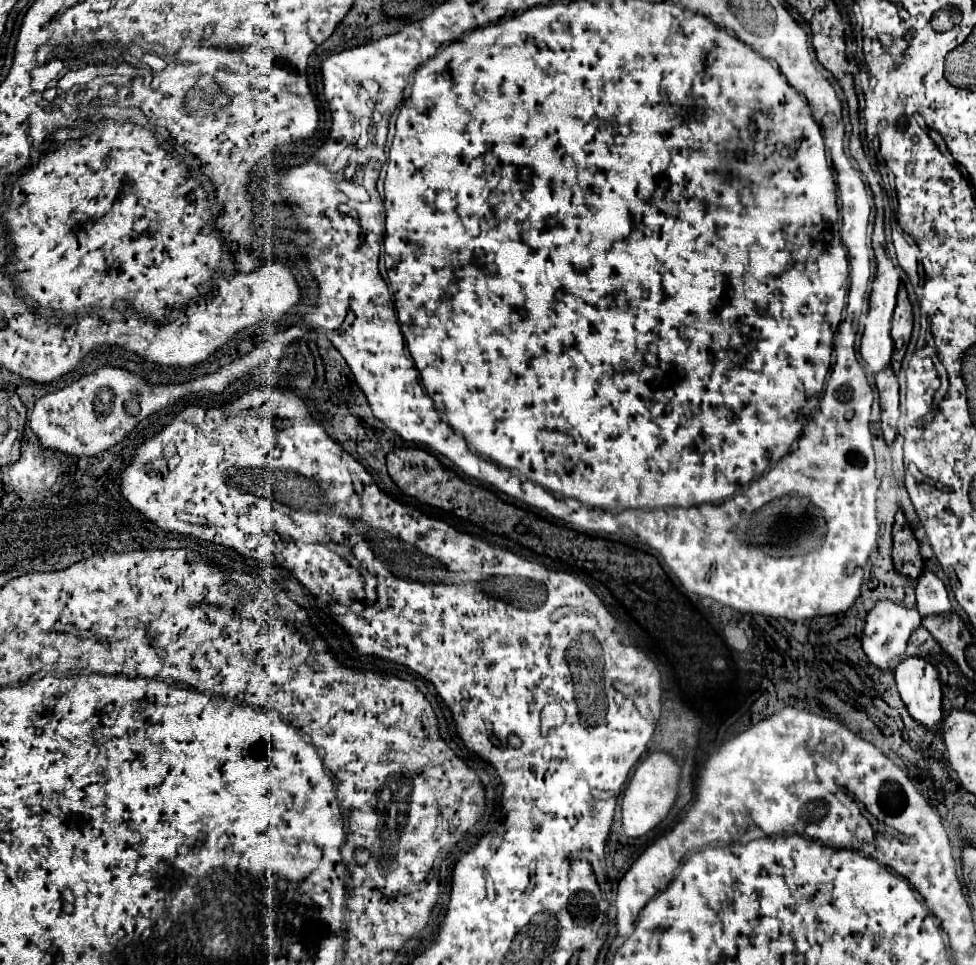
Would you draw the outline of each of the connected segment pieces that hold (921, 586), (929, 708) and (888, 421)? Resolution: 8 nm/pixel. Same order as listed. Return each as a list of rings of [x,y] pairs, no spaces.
[[[926,570],[924,576],[920,576],[920,582],[916,582],[916,600],[918,600],[918,612],[922,616],[952,612],[948,592],[942,580],[934,576],[930,570]]]
[[[908,658],[896,666],[894,678],[910,716],[928,732],[942,732],[944,710],[936,668],[924,660]]]
[[[890,368],[880,372],[876,376],[876,388],[880,392],[880,406],[882,406],[882,434],[884,434],[886,444],[892,446],[896,438],[896,422],[900,418],[896,374]]]

